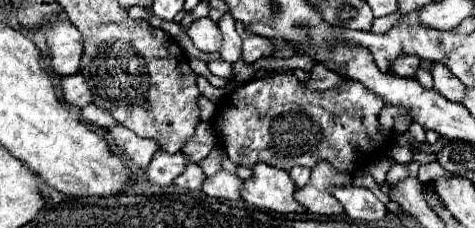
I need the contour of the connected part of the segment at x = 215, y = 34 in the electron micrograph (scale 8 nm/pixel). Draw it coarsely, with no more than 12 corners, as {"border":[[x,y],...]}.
{"border":[[198,18],[188,36],[202,52],[218,52],[222,34],[210,18]]}

